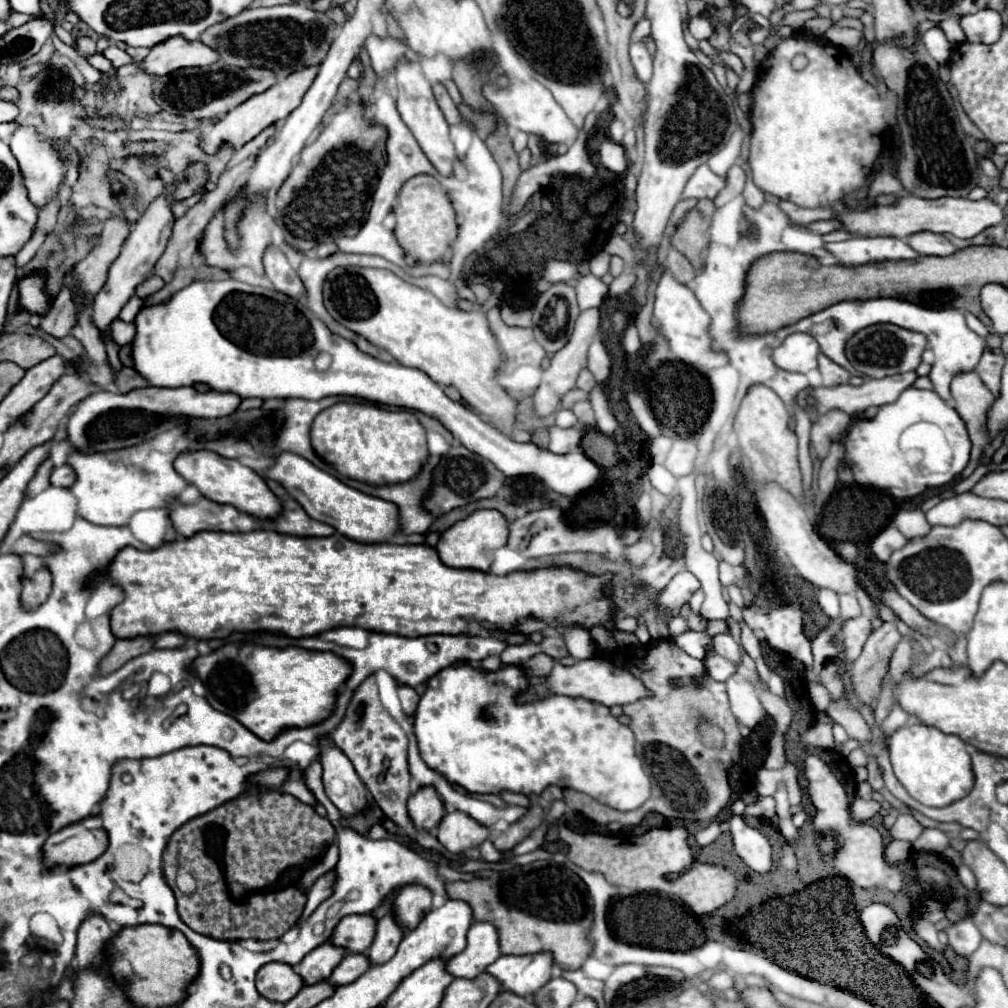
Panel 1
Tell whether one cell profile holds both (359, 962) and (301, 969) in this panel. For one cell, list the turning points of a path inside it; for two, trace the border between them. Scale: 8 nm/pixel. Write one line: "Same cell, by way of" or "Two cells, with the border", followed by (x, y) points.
Two cells, with the border (329, 979), (333, 970), (341, 963), (341, 960), (343, 960), (348, 952)

